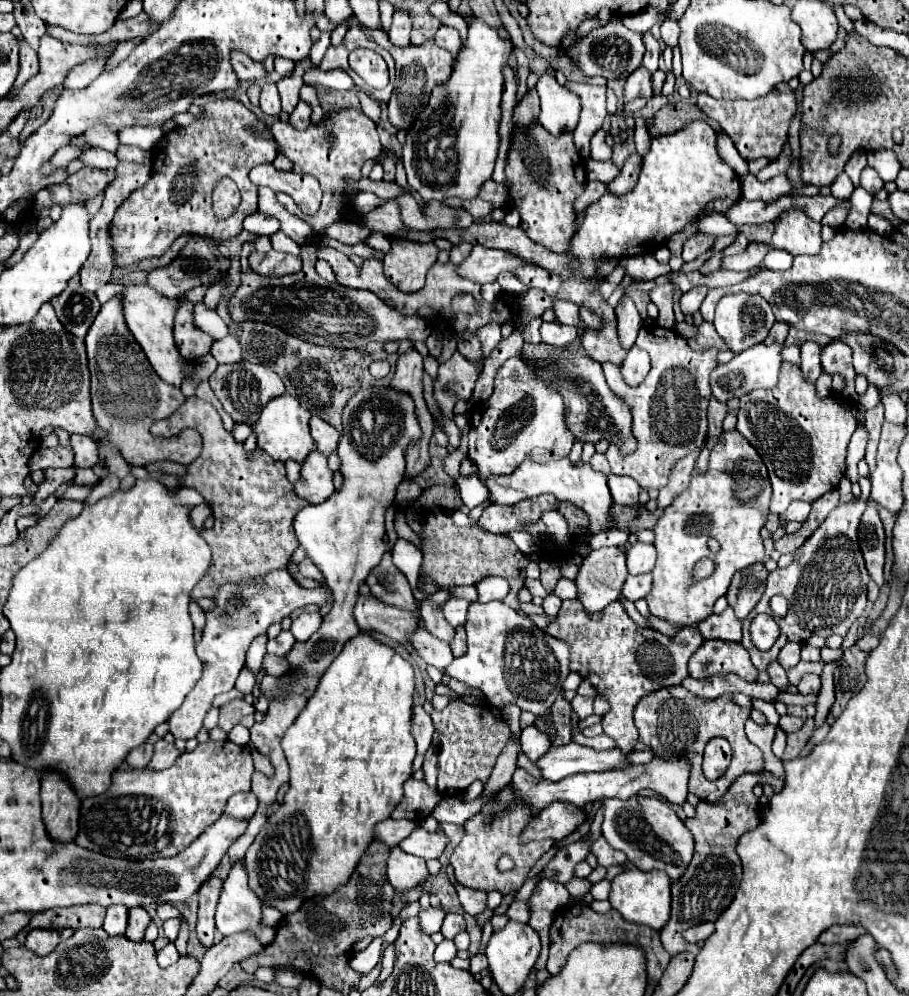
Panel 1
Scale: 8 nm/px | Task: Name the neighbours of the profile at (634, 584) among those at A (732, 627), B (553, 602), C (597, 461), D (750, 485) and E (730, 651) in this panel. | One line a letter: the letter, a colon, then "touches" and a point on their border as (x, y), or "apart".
A: apart
B: apart
C: apart
D: touches (652, 584)
E: apart

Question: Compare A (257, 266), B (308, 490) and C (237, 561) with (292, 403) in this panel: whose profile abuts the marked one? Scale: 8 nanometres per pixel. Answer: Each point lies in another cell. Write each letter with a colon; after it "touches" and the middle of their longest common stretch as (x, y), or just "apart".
A: apart
B: touches (308, 456)
C: touches (269, 455)

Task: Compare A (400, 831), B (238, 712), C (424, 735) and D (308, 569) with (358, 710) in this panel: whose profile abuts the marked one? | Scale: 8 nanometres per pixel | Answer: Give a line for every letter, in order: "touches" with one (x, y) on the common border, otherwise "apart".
A: touches (377, 823)
B: apart
C: touches (410, 729)
D: apart

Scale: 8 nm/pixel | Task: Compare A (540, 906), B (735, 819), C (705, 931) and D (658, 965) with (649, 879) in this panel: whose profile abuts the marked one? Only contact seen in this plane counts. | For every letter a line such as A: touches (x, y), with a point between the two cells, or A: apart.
A: apart
B: touches (670, 907)
C: apart
D: touches (634, 922)

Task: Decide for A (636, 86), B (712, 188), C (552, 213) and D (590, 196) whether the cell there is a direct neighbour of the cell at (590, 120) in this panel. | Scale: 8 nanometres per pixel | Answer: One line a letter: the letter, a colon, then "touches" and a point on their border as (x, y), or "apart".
A: apart
B: apart
C: touches (576, 148)
D: apart

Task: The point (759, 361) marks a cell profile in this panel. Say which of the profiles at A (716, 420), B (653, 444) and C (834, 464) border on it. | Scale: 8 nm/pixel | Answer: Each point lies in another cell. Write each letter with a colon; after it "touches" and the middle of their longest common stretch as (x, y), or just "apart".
A: touches (718, 400)
B: touches (709, 381)
C: touches (765, 388)

